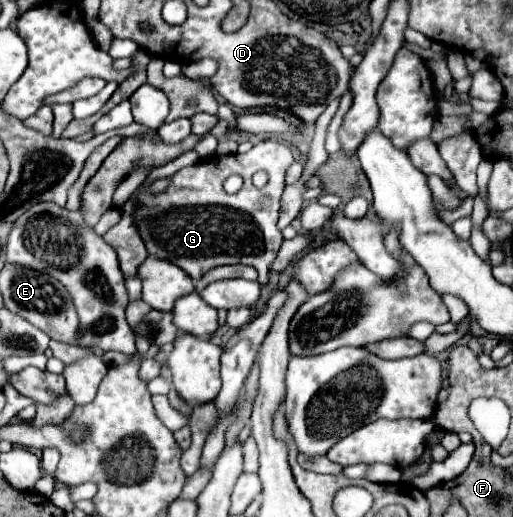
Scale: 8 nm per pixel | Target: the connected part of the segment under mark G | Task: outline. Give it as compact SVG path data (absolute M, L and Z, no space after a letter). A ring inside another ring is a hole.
M266 139L244 155L214 155L180 169L160 195L150 195L148 189L144 189L132 217L148 253L176 263L192 279L200 279L208 269L218 265L250 265L258 271L260 285L266 285L270 281L270 265L284 241L276 221L284 175L292 163L292 151L286 143ZM256 171L268 173L268 183L262 189L252 185L252 175ZM230 175L240 175L244 179L244 187L236 195L228 195L222 189L222 183Z

